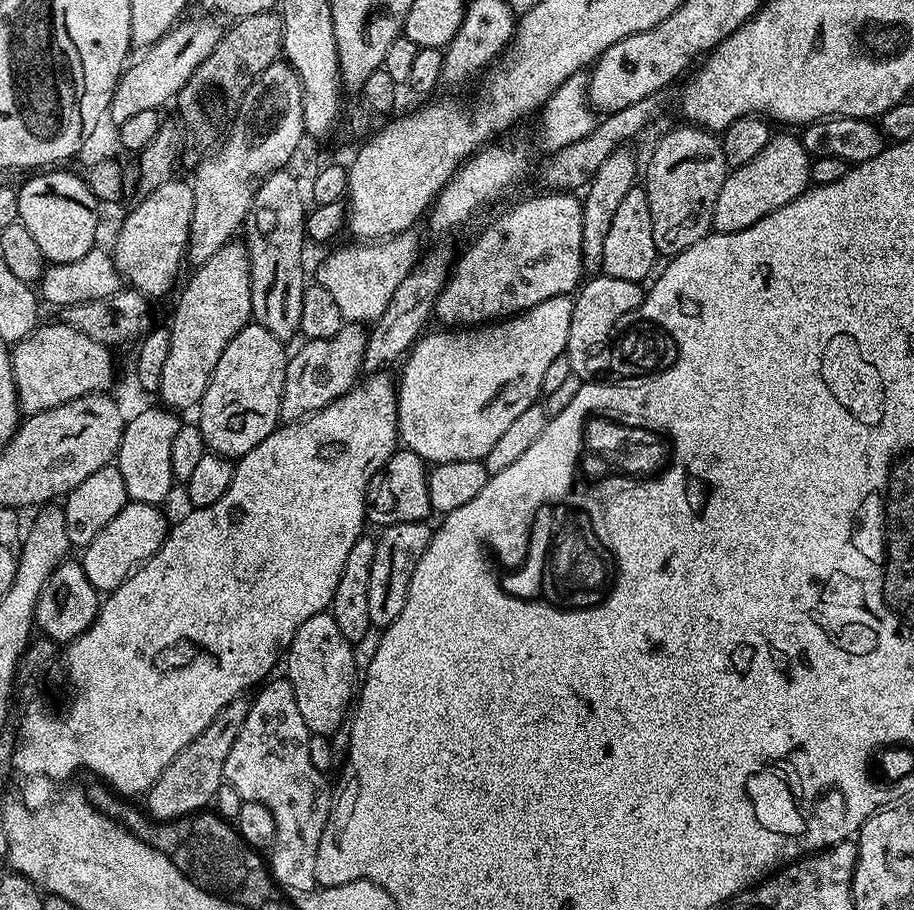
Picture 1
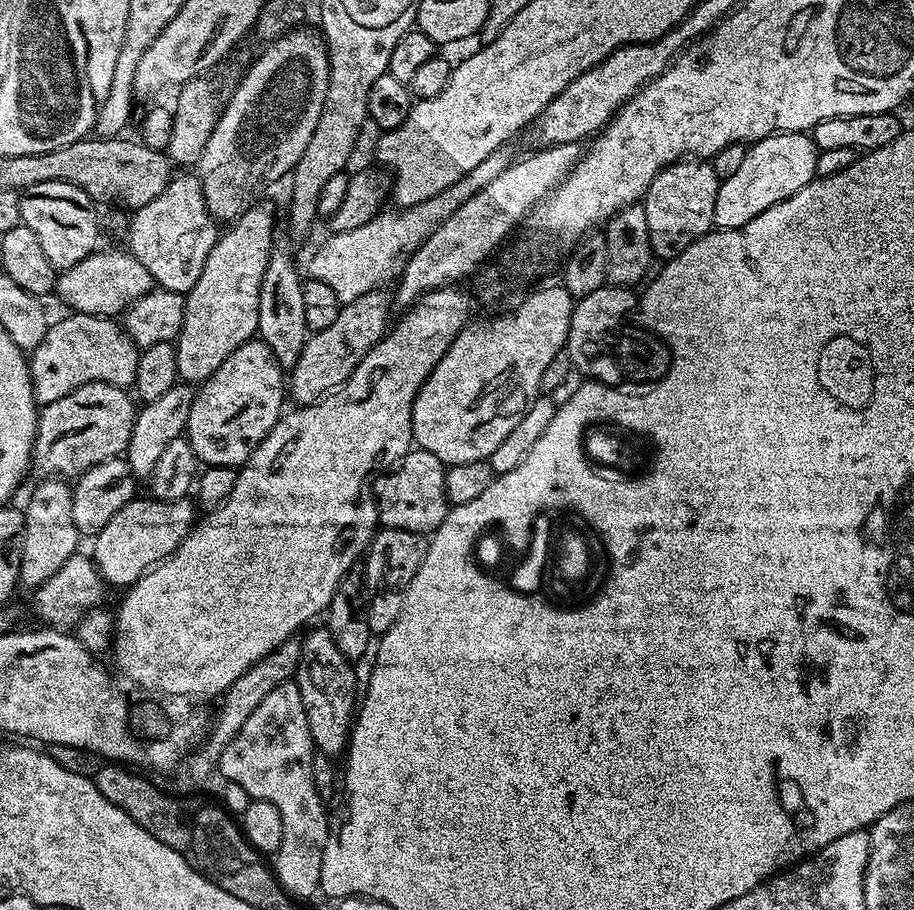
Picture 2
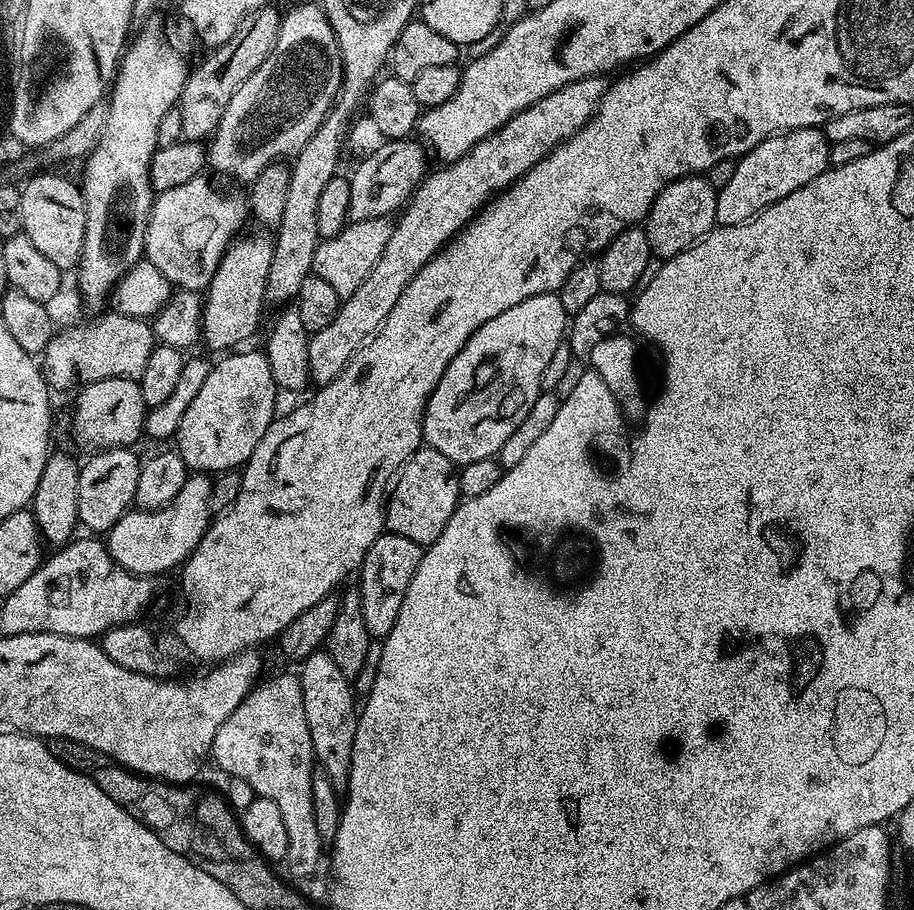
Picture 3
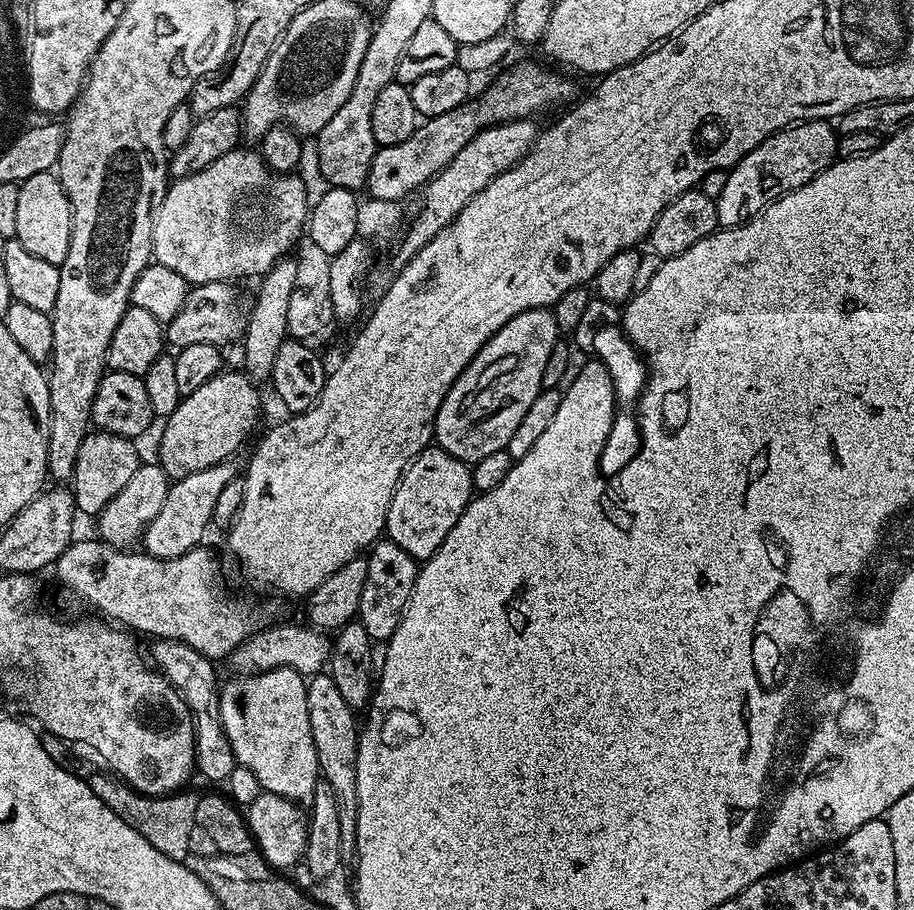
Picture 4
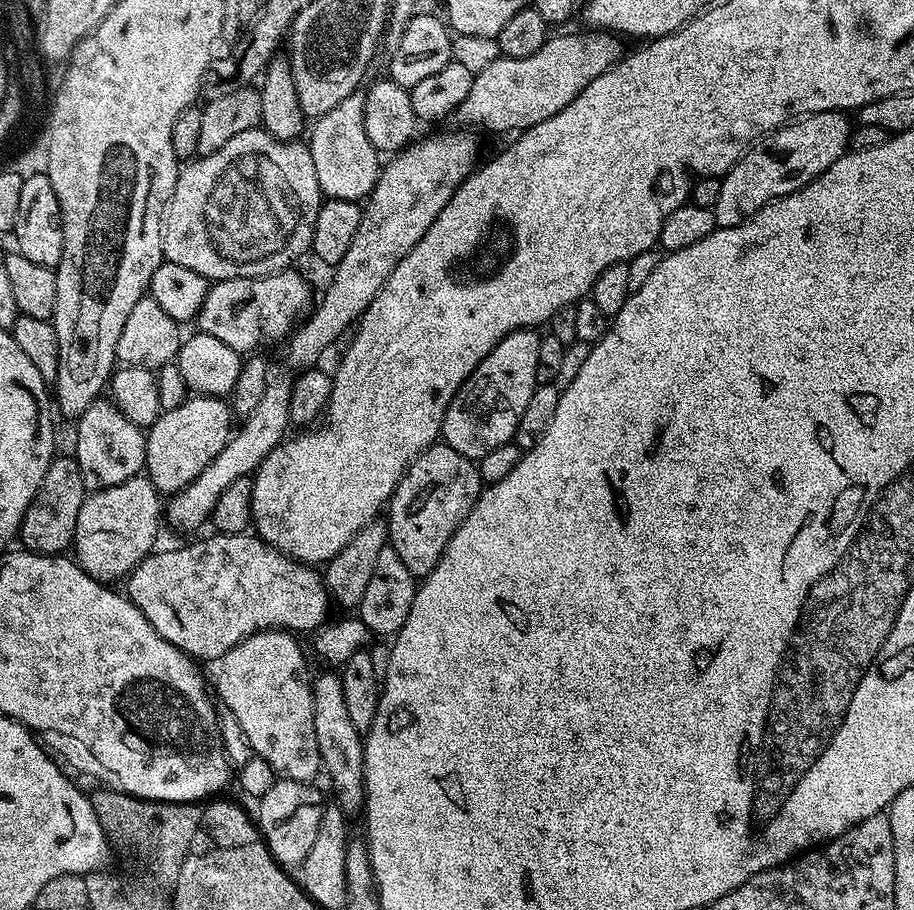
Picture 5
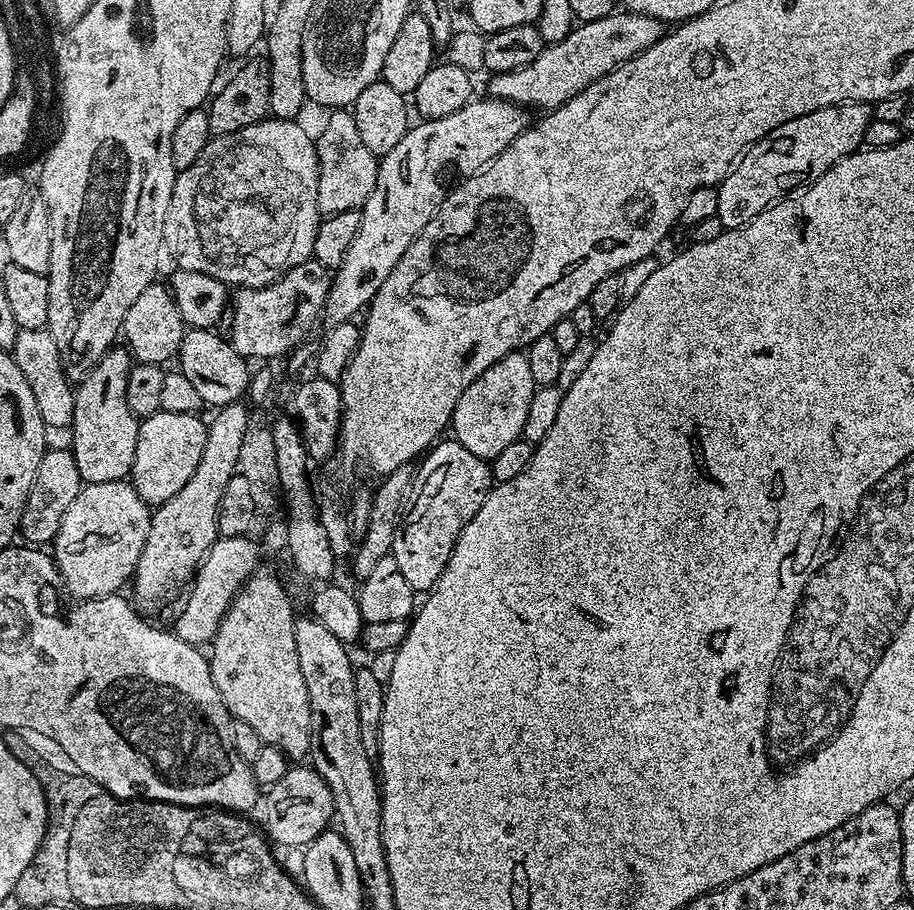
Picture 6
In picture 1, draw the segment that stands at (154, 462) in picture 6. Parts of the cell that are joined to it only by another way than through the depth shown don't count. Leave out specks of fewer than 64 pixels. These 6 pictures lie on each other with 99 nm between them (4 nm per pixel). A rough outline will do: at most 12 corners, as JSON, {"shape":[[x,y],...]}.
{"shape":[[250,322],[198,405],[211,451],[239,458],[276,431],[289,357]]}

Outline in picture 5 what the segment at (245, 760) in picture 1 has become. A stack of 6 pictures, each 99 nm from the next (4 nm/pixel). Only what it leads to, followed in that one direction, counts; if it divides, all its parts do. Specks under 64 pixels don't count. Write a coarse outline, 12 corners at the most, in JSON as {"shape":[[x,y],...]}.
{"shape":[[255,632],[218,662],[214,692],[277,777],[322,765],[308,660]]}

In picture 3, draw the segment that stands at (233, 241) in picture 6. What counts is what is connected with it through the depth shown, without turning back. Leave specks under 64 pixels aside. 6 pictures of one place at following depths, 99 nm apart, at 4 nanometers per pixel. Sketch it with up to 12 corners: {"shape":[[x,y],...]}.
{"shape":[[204,174],[153,199],[144,256],[207,289],[250,220]]}

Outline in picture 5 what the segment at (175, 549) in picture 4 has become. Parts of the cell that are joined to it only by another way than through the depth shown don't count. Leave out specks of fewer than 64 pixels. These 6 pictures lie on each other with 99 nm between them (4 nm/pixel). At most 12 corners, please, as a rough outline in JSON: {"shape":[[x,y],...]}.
{"shape":[[471,131],[381,167],[358,234],[218,458],[167,501],[178,531],[289,435],[293,374],[359,321],[478,164]]}

